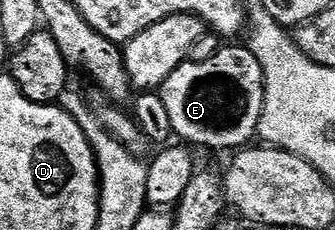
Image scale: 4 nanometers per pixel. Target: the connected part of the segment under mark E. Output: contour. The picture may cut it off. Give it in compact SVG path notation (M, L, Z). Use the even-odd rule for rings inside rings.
M221 46L220 52L210 61L201 63L185 62L159 88L159 95L166 105L166 114L170 116L170 125L177 136L181 135L183 142L188 145L197 143L200 147L213 147L216 151L243 149L257 138L256 130L262 117L264 104L264 74L262 65L258 65L258 57L249 51L247 46Z

